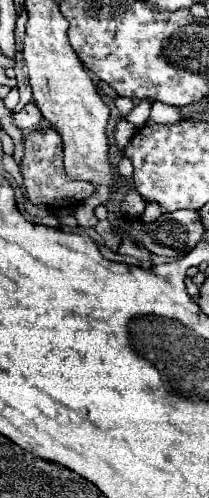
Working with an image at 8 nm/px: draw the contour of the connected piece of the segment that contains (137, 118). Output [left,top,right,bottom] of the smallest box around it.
[126,100,150,126]

